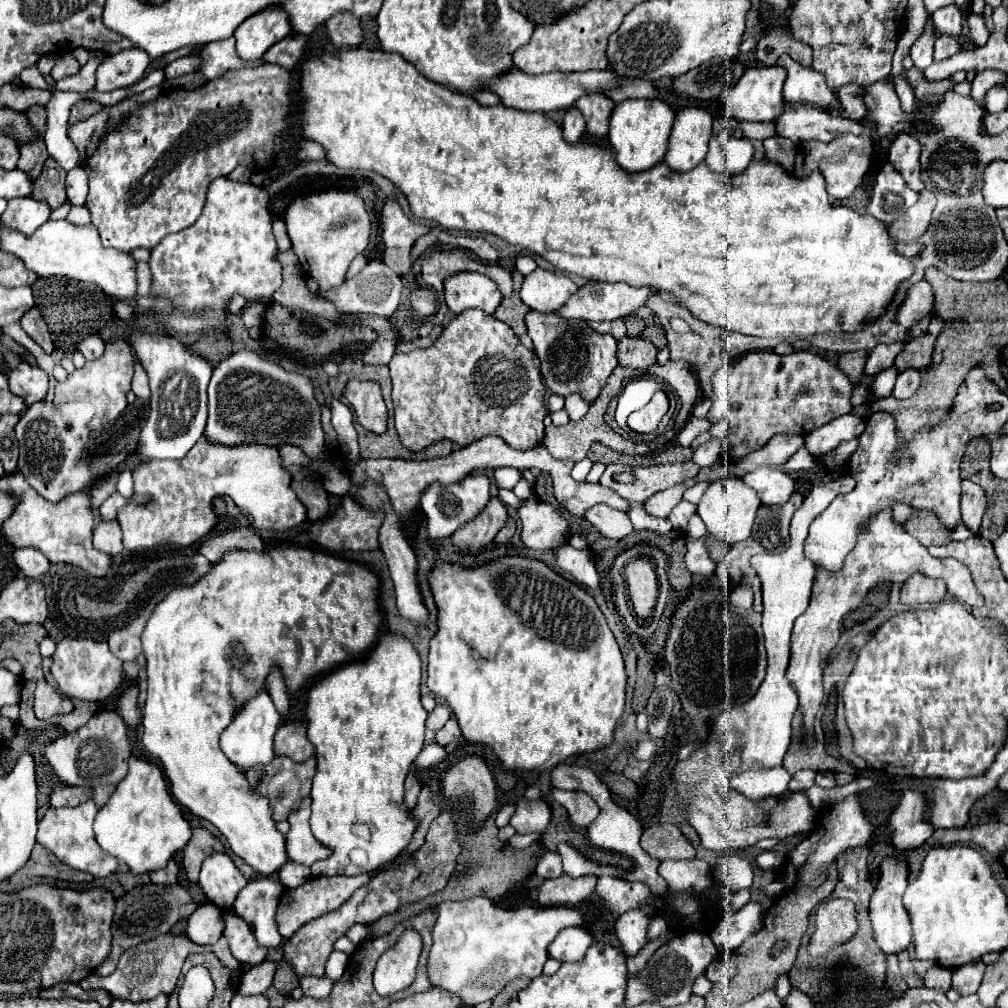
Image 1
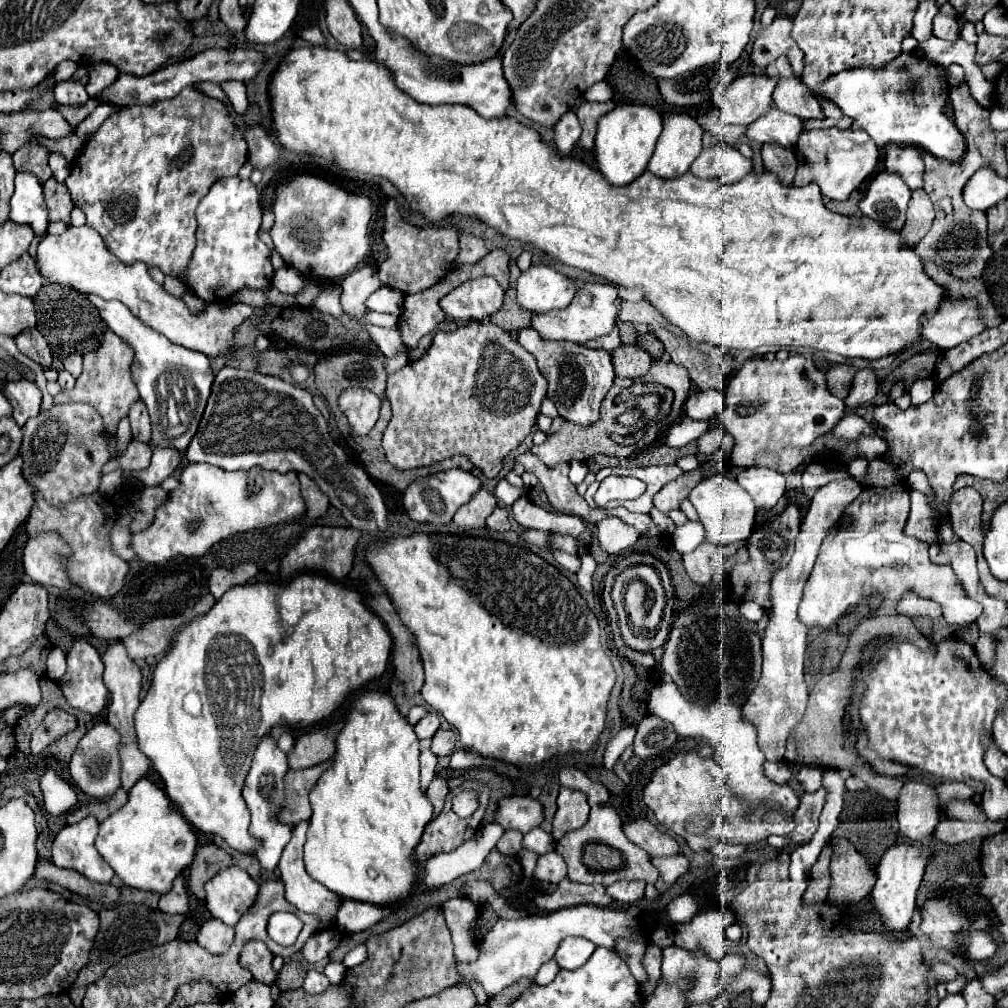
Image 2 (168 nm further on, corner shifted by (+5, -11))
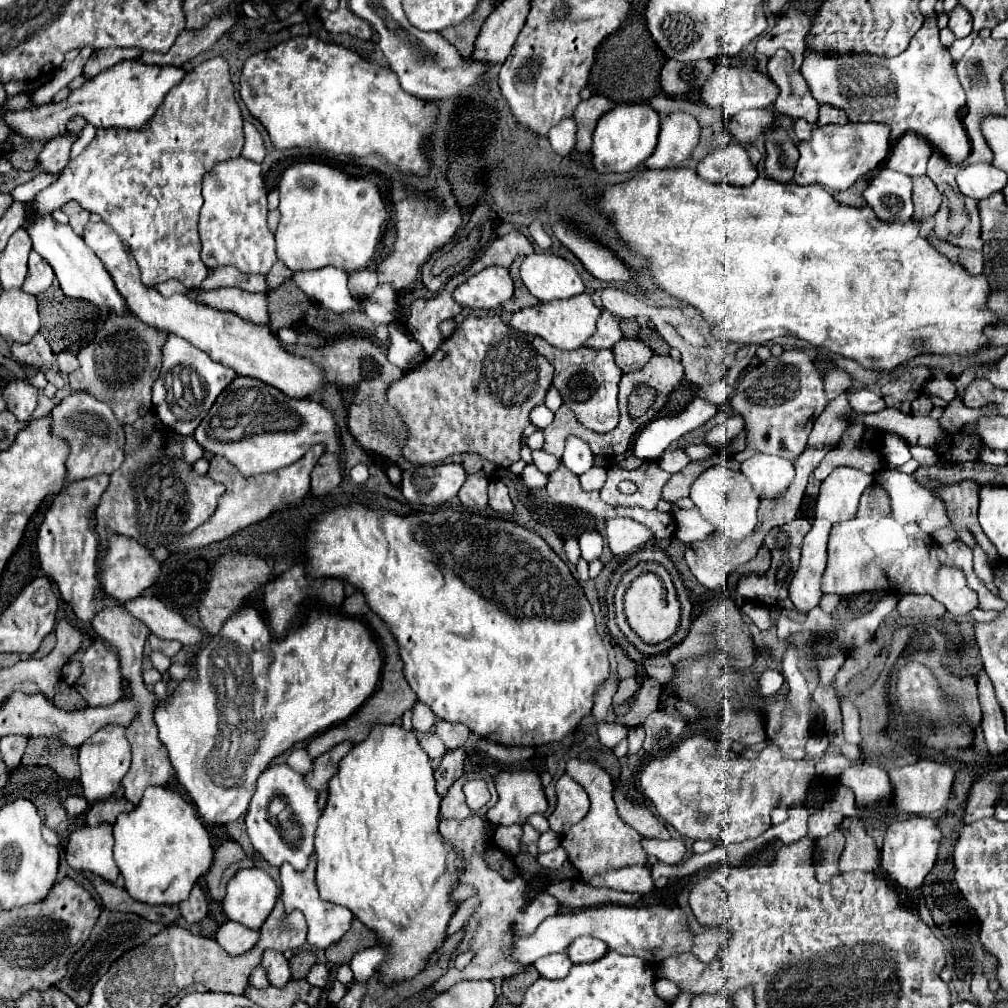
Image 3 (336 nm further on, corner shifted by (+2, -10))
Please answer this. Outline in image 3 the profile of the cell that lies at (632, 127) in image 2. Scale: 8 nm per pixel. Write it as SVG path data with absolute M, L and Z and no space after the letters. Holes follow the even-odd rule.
M616 105L602 115L594 131L592 163L600 173L628 173L638 169L656 149L660 133L660 117L650 105Z

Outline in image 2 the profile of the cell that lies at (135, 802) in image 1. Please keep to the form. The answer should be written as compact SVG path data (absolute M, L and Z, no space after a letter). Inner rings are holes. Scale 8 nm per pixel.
M141 778L131 788L127 804L101 822L95 846L125 886L163 894L171 890L179 872L191 866L197 838L191 824L175 808L171 798L153 782Z

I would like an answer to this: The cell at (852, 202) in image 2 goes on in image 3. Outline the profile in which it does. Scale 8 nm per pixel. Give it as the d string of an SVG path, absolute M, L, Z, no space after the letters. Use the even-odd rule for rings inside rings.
M858 179L858 183L854 183L854 187L850 191L844 191L844 193L836 193L834 199L838 203L844 203L844 205L854 205L854 207L862 207L866 205L864 197L862 197L862 191L868 187L866 179Z

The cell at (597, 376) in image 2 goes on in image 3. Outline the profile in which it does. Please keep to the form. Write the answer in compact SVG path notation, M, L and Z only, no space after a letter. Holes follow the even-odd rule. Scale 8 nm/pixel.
M534 337L532 341L534 349L544 355L556 369L554 373L554 387L558 389L562 401L568 405L568 409L576 415L576 419L596 431L606 433L612 431L618 423L618 383L622 377L622 371L614 363L614 355L610 349L590 349L580 347L574 351L562 351L556 347L550 347L542 337Z

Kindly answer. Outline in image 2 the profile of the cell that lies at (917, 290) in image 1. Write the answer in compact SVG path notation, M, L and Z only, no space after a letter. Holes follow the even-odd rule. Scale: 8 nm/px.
M945 300L933 318L923 322L923 340L935 342L941 350L955 348L961 342L985 330L983 318L977 310L977 300Z

